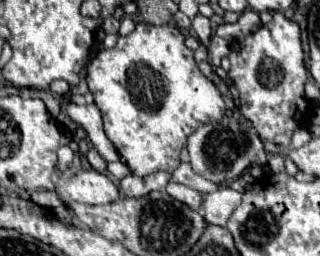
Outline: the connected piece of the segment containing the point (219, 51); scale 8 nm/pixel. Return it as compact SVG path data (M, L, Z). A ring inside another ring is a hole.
M211 35L211 43L209 43L209 63L219 67L221 59L229 55L229 43L217 35Z

